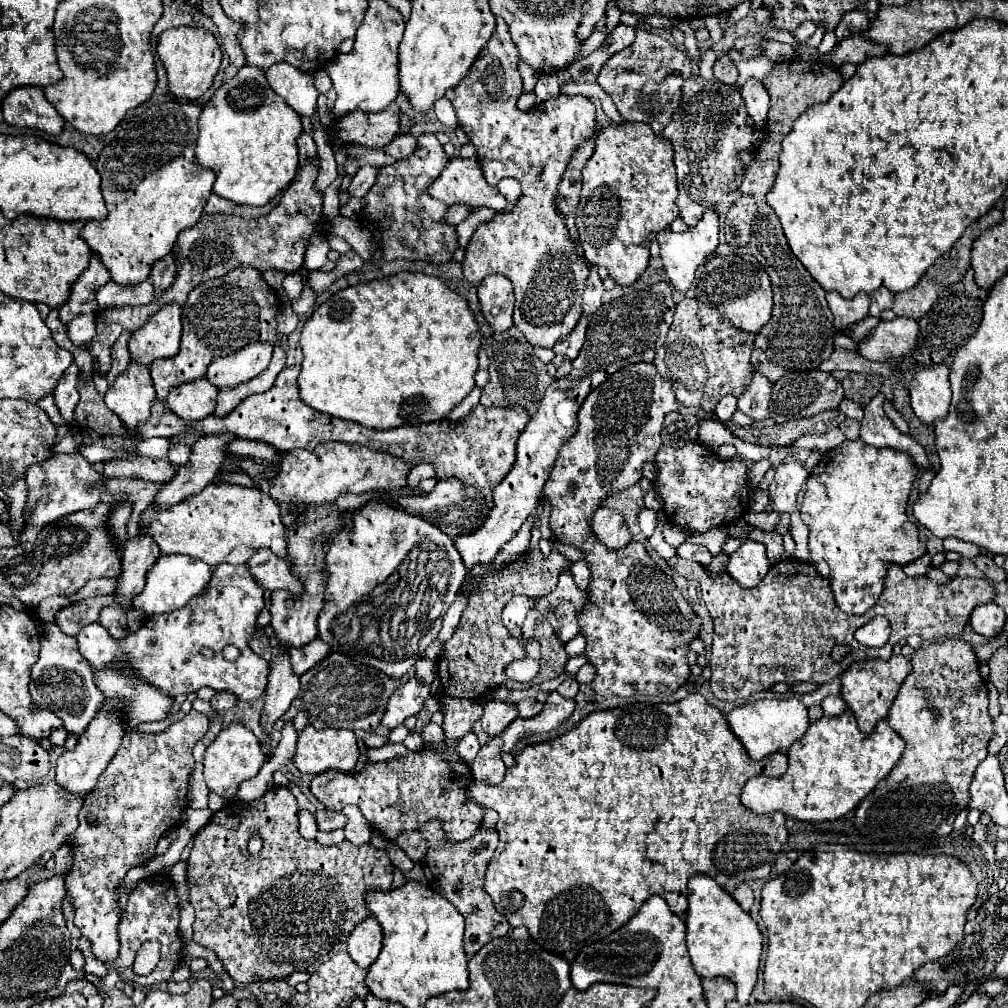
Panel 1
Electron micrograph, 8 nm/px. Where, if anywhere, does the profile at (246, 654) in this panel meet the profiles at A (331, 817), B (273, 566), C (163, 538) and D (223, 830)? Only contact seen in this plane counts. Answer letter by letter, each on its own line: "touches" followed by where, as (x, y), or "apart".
A: apart
B: touches (255, 580)
C: touches (229, 564)
D: apart

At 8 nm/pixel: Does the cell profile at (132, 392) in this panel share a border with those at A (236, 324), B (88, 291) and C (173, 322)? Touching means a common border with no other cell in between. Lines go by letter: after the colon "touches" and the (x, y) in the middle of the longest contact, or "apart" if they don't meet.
A: touches (152, 382)
B: apart
C: touches (140, 363)

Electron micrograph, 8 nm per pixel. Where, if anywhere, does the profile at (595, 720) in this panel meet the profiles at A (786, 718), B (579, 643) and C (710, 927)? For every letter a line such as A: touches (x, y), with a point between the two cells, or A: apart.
A: touches (745, 748)
B: apart
C: touches (707, 876)

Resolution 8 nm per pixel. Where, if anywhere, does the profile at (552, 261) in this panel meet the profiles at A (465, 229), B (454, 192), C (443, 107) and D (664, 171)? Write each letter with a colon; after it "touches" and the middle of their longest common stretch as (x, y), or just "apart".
A: touches (477, 226)
B: touches (483, 175)
C: touches (453, 110)
D: touches (582, 253)

